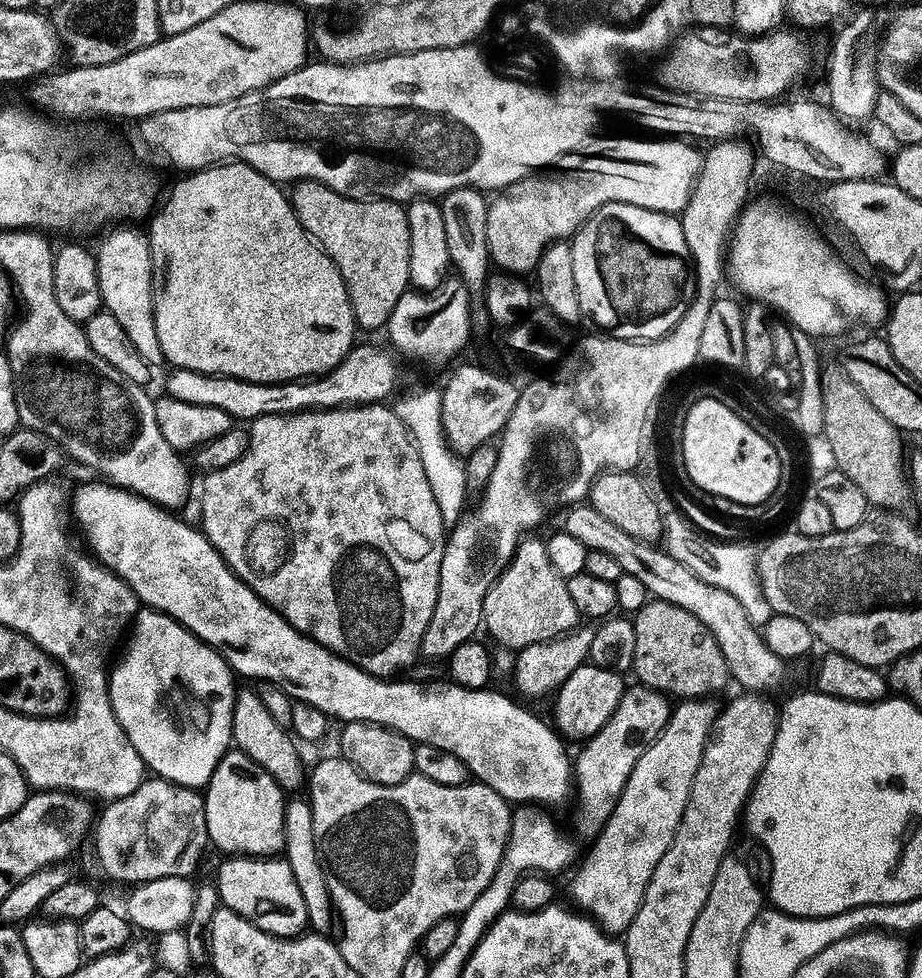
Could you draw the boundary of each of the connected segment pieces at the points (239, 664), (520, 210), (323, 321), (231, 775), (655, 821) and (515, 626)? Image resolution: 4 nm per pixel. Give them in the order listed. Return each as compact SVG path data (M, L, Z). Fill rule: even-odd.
M99 482L100 484L88 484L85 488L80 488L74 492L74 499L71 501L70 508L76 511L76 520L80 523L82 531L88 535L88 540L92 543L91 551L101 564L107 566L110 571L120 576L136 591L140 598L141 605L147 606L149 609L166 612L171 614L183 628L190 629L193 634L200 637L204 644L209 644L215 652L228 663L229 668L237 677L245 676L248 680L256 680L255 682L263 682L265 684L279 684L293 701L298 703L308 703L310 706L316 707L322 714L328 716L333 721L344 720L345 725L350 724L377 724L388 729L389 732L397 732L402 734L407 740L411 740L413 744L419 746L438 746L438 750L446 750L446 754L454 754L458 758L462 758L462 762L466 762L466 766L471 770L473 777L479 783L484 784L490 790L494 790L503 800L508 801L513 806L535 805L549 806L548 804L560 804L568 795L574 792L574 764L569 758L568 752L564 749L565 741L558 735L557 729L546 721L539 720L532 712L527 712L520 704L515 704L508 696L503 696L500 692L492 692L493 690L466 690L462 686L451 682L445 684L415 684L412 680L400 680L396 678L381 678L372 676L369 672L364 672L349 660L343 660L341 656L336 656L329 648L323 648L318 642L314 642L310 637L303 636L298 630L294 630L294 626L290 626L290 622L286 622L286 618L282 618L282 614L275 612L273 608L265 601L260 600L254 594L254 590L250 590L250 586L246 586L239 580L228 563L217 554L212 543L208 541L208 537L204 535L199 527L191 528L188 524L183 524L179 520L179 515L173 514L171 511L165 510L161 505L147 499L141 498L139 495L133 494L123 488L117 488L108 482Z
M597 138L579 152L563 156L558 167L547 174L533 174L521 180L491 205L488 213L488 247L490 260L497 269L508 274L532 274L540 264L544 251L551 244L567 241L588 223L595 212L608 204L629 204L642 210L664 213L665 217L682 214L688 209L700 172L704 169L705 153L680 138L640 138L644 140L604 140Z
M239 162L217 164L215 168L203 168L180 178L172 188L172 197L151 217L152 232L147 233L148 245L152 251L152 294L156 297L156 325L158 342L162 342L165 361L176 370L203 372L208 376L240 379L256 384L288 384L296 381L309 381L322 377L335 370L357 343L358 327L356 315L352 313L350 294L346 282L334 266L334 262L320 249L320 245L308 235L302 222L296 220L292 201L282 193L281 185L273 184L262 174ZM232 232L264 232L268 244L251 244Z
M229 750L224 761L214 770L214 778L204 792L206 802L206 826L208 839L213 849L225 852L225 857L279 857L285 851L286 840L286 797L285 789L269 772L262 770L254 758L238 750Z
M712 700L683 701L673 709L661 735L638 760L611 818L604 824L600 838L572 882L570 892L578 904L576 906L595 919L609 935L623 935L633 924L642 902L645 901L646 890L654 871L658 868L658 862L666 856L673 845L689 802L694 778L697 777L712 728L720 713L719 706L715 704Z
M521 543L519 552L512 556L512 564L492 587L483 607L485 629L494 630L499 642L514 652L540 643L540 622L528 614L530 610L538 610L538 614L542 615L542 643L548 634L551 640L559 639L569 632L575 632L582 624L578 606L574 606L574 601L570 599L568 581L554 570L547 547L543 543L527 543Z

